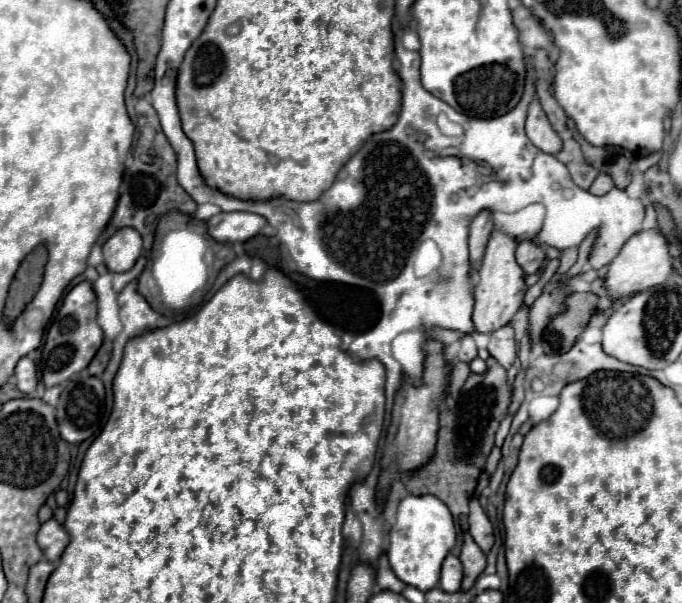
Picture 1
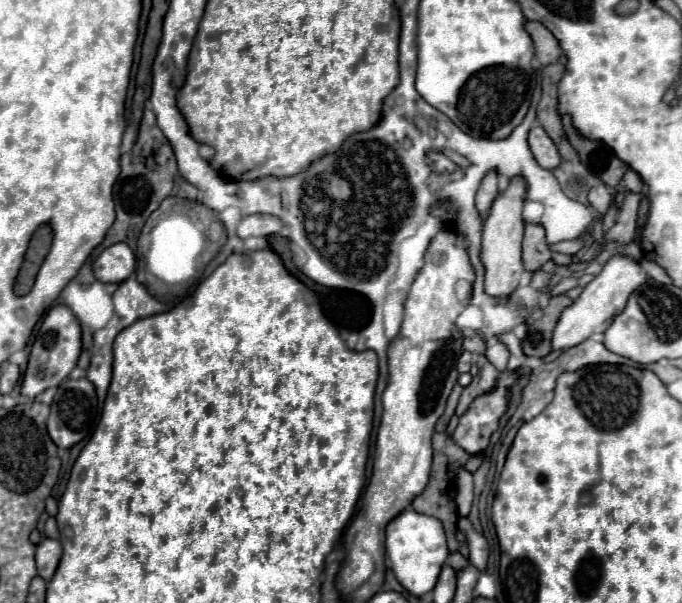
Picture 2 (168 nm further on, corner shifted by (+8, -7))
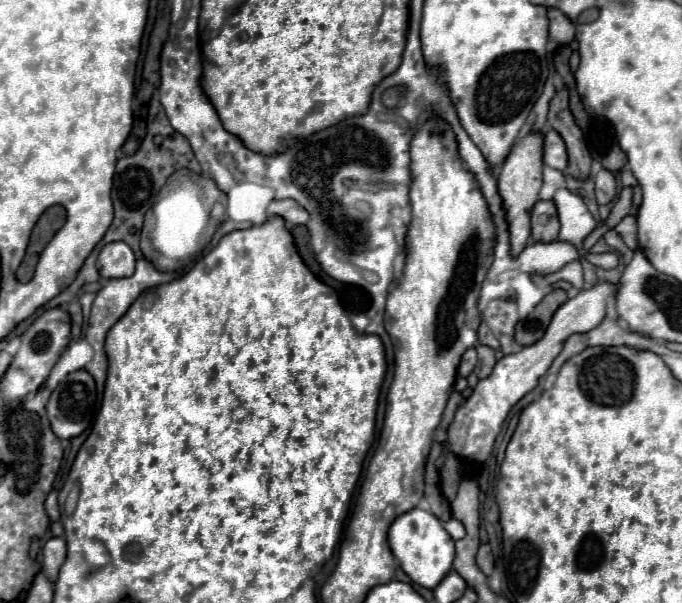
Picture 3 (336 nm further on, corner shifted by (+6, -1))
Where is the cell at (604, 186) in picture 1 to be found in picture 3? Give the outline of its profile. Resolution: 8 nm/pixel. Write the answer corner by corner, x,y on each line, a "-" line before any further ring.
601,168
595,174
595,196
597,196
597,204
607,204
615,198
617,194
617,184
615,184
615,174

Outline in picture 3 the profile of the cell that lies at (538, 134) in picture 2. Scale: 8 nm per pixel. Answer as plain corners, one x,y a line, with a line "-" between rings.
547,130
543,134
543,162
555,170
567,168
567,150
563,144
563,138
555,130

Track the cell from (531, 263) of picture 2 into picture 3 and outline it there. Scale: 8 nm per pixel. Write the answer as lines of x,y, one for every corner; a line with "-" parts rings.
539,200
533,206
531,232
535,240
543,240
543,242
551,242
557,238
559,218
557,218
557,208
553,200

